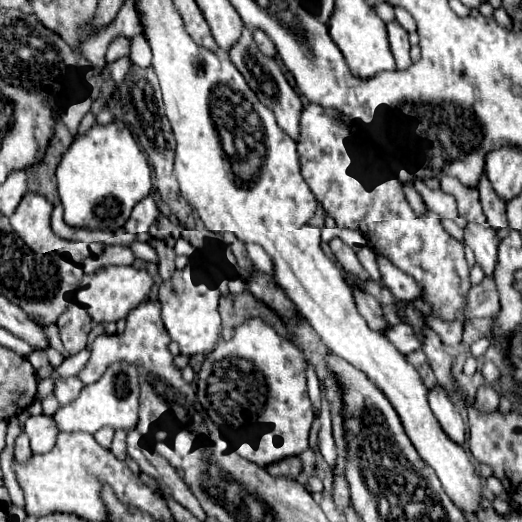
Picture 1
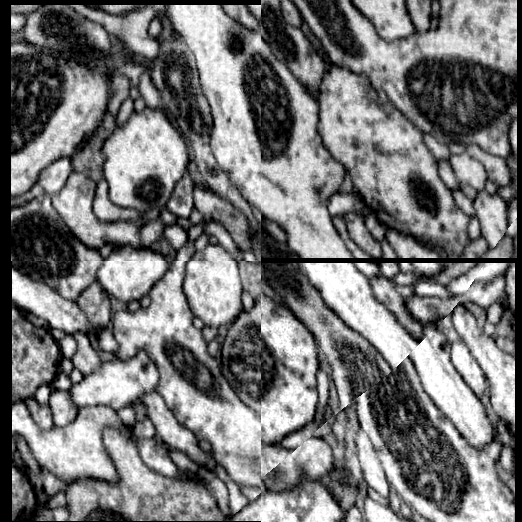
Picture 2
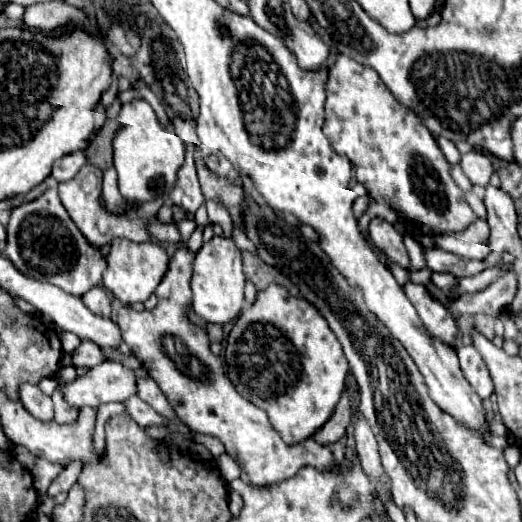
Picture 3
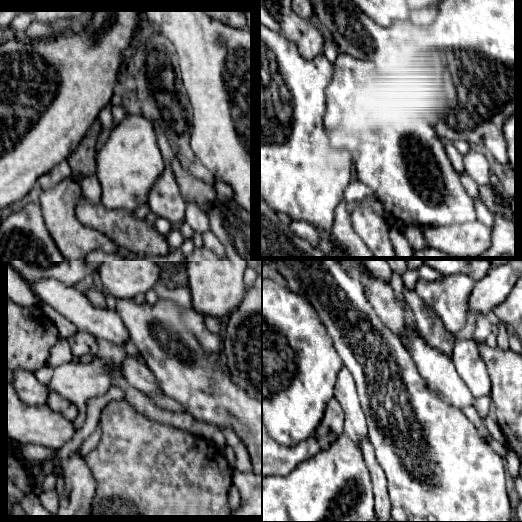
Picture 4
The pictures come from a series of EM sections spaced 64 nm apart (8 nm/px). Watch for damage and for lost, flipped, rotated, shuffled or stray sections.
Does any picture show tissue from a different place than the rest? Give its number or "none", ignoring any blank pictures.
none

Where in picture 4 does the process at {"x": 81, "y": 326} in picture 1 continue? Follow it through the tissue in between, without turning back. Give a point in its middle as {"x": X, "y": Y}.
{"x": 98, "y": 298}

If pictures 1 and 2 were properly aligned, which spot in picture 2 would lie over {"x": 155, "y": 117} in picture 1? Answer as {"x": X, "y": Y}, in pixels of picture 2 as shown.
{"x": 194, "y": 95}

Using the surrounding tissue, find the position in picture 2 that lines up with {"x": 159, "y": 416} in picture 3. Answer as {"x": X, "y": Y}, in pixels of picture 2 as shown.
{"x": 154, "y": 419}

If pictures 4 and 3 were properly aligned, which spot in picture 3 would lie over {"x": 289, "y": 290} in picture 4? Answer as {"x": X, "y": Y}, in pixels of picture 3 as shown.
{"x": 295, "y": 294}

